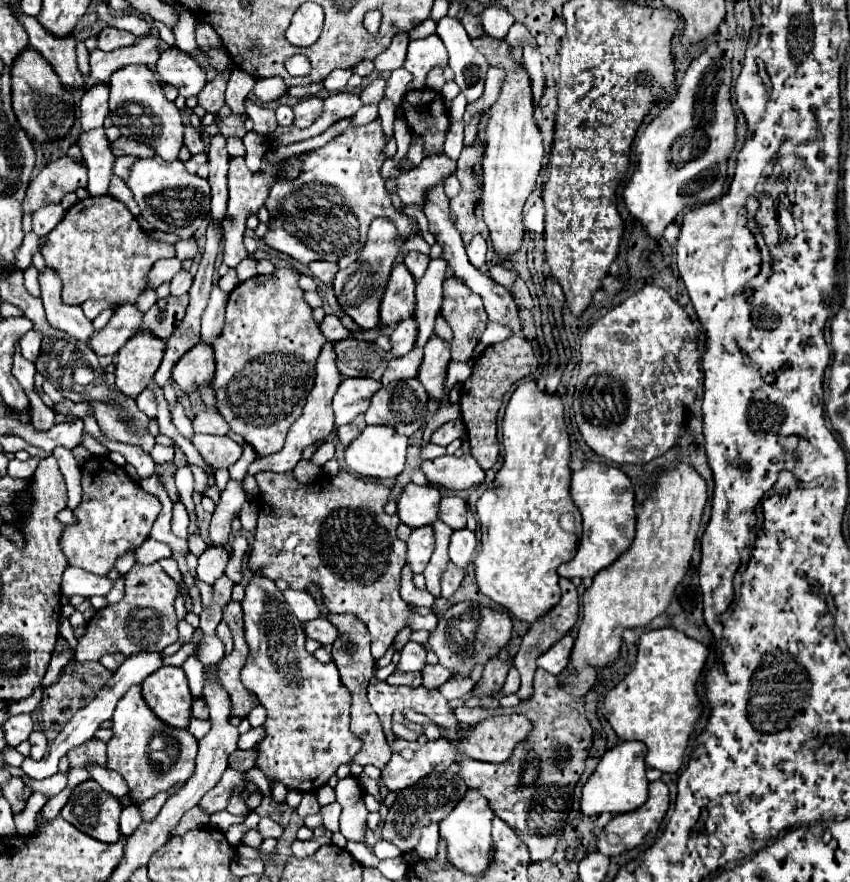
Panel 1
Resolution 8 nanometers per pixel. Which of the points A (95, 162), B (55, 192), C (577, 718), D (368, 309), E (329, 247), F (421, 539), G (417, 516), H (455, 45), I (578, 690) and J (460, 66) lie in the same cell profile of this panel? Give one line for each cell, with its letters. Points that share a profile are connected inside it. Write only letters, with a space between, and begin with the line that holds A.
A
B
C I
D
E
F
G
H J

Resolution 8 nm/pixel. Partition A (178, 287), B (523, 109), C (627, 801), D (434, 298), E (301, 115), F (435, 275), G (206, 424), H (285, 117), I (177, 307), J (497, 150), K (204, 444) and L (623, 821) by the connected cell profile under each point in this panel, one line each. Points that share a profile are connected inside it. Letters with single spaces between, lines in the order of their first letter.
A
B J
C
D F
E
G
H
I
K
L

